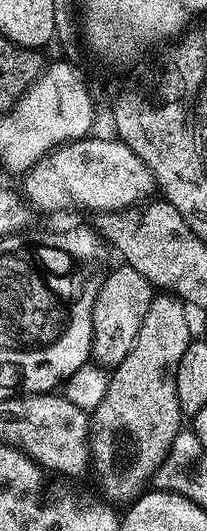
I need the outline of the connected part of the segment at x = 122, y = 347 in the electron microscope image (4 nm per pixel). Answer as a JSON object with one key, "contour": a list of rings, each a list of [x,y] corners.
{"contour":[[[128,265],[120,266],[106,274],[103,285],[96,290],[95,305],[91,309],[91,359],[102,369],[119,366],[123,357],[131,353],[131,345],[139,337],[139,325],[143,325],[143,317],[147,317],[147,309],[155,298],[155,288],[143,273]]]}

